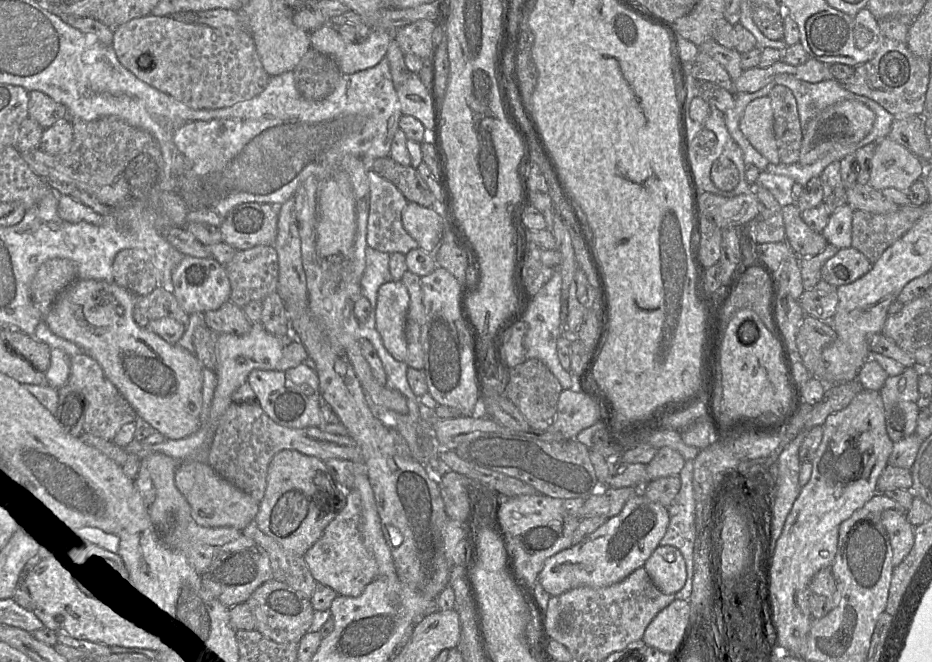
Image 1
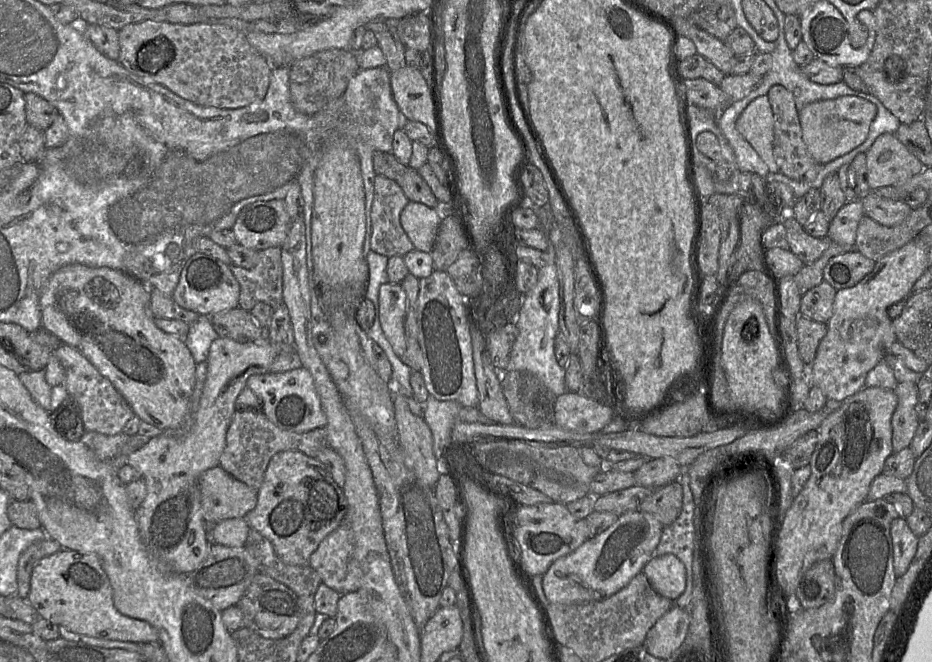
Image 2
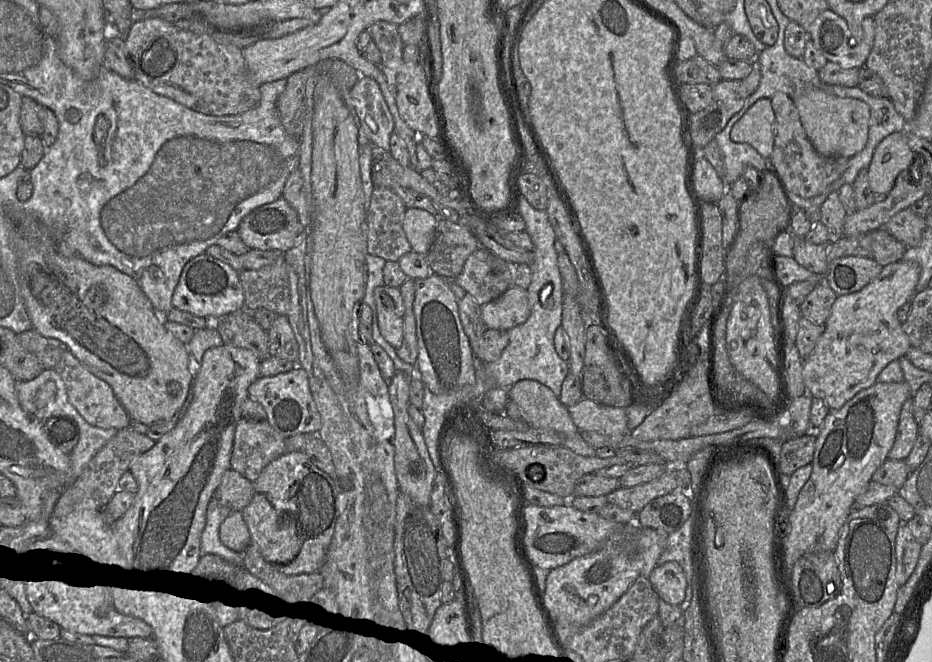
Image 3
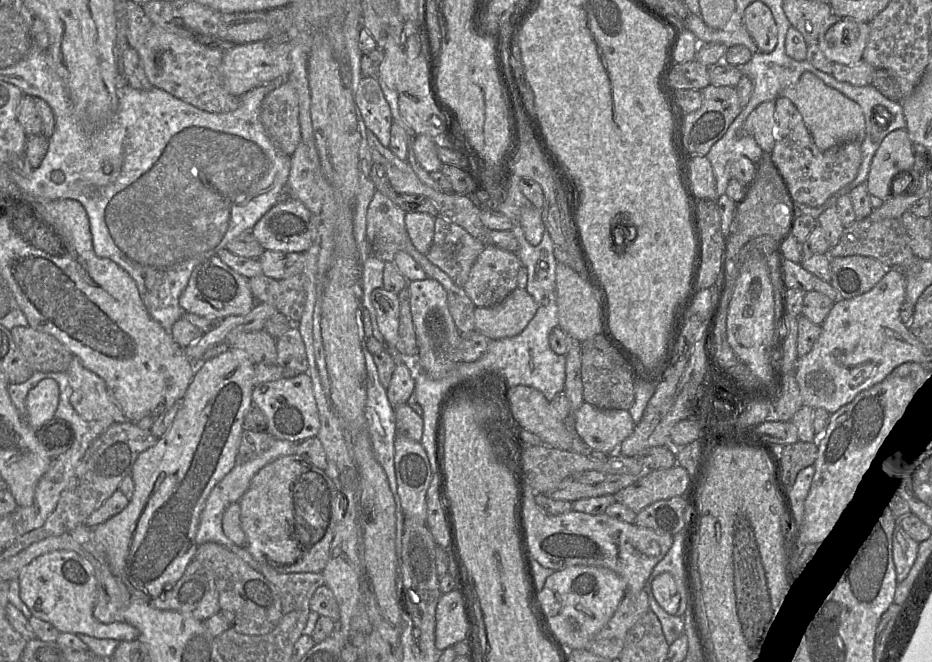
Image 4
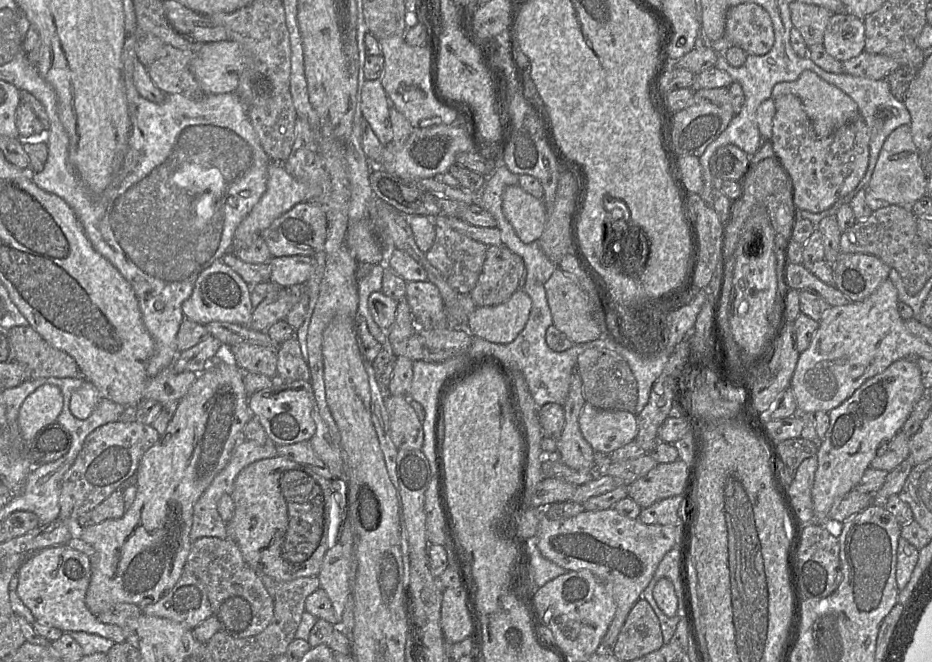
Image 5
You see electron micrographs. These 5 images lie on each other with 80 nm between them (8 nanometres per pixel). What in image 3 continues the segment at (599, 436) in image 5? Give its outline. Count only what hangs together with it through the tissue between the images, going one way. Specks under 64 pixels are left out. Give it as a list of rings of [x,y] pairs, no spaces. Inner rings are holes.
[[[582,397],[575,405],[568,407],[570,417],[580,431],[592,431],[604,435],[630,433],[625,408],[608,406]]]

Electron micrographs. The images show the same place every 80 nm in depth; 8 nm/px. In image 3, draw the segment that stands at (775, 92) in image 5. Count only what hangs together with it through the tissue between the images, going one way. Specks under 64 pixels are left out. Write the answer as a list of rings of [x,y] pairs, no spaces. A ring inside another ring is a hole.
[[[817,88],[805,90],[792,100],[808,139],[820,155],[851,158],[865,147],[871,116],[871,109],[865,102],[839,97]]]

